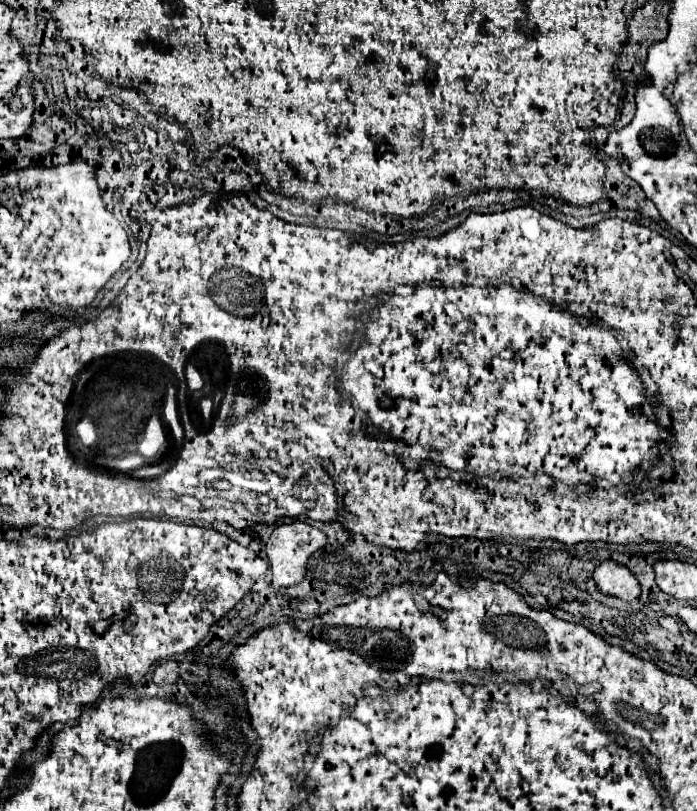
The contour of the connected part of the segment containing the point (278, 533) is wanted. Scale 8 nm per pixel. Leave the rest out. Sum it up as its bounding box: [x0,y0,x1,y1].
[266,521,326,589]

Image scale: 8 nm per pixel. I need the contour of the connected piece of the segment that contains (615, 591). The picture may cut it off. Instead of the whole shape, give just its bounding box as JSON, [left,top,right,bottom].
[592,561,640,603]

